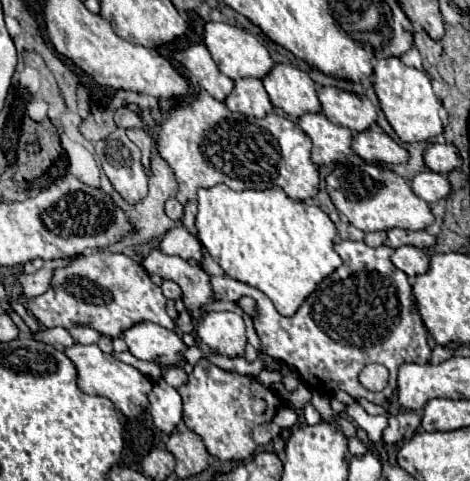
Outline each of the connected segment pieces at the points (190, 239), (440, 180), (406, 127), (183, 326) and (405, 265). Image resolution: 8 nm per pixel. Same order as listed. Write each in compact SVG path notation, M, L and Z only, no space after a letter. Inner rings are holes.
M184 224L172 228L163 236L160 249L164 254L178 255L184 260L193 258L198 260L198 264L202 264L204 260L204 252L202 252L198 238L190 234L190 230Z
M424 170L414 176L412 190L414 190L414 194L418 194L418 198L422 198L430 204L430 202L438 202L450 194L450 182L438 172Z
M382 58L372 62L374 66L374 90L380 100L380 108L398 134L402 142L426 142L442 134L442 120L440 120L440 100L436 98L430 78L416 70L406 66L400 58Z
M185 308L179 315L179 318L176 320L176 326L179 331L183 334L192 333L194 326L189 311Z
M400 246L392 254L392 264L402 272L406 272L410 278L414 278L430 268L430 258L424 250L416 246Z

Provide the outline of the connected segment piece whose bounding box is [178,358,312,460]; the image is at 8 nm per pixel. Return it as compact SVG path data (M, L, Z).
M204 358L194 365L188 384L180 386L178 392L184 400L186 426L196 432L204 440L208 452L220 460L244 460L252 456L256 450L252 440L254 426L270 422L284 404L290 404L294 410L302 410L312 400L312 394L304 382L300 382L296 390L288 392L288 402L284 402L278 394L272 396L272 390L258 382L254 376L222 370Z

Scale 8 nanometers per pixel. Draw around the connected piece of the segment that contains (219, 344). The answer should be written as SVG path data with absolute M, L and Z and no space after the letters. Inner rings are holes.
M206 312L196 326L196 334L216 354L244 356L246 326L242 316L234 312Z

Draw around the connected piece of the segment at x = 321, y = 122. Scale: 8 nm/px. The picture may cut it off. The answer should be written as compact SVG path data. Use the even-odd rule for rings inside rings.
M308 112L300 116L298 126L310 136L312 140L312 162L314 164L328 164L336 162L350 154L352 132L344 126L330 122L324 114Z

